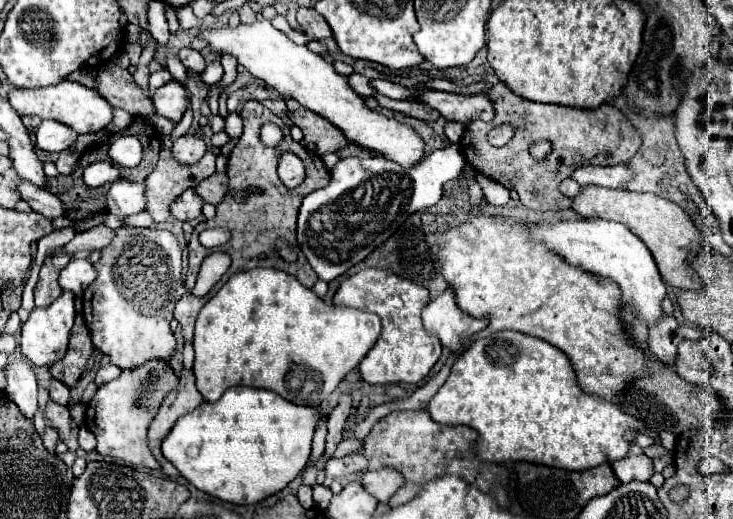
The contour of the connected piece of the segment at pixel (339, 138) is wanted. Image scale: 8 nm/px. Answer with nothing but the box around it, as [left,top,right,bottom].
[285,106,349,156]

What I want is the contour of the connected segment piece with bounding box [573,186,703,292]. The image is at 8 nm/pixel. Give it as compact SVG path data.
M587 186L579 196L573 198L573 210L581 218L605 218L625 224L635 236L639 236L651 250L659 274L663 280L681 290L703 292L703 282L691 268L699 246L703 244L703 232L691 222L691 218L675 202L661 198L657 194L641 194L631 190L611 190L601 186Z

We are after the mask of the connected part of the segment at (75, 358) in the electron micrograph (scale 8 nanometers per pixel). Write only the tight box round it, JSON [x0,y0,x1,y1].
[51,314,95,388]

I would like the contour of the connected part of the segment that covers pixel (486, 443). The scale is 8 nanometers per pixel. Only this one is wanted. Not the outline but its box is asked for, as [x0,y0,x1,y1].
[429,330,643,470]

